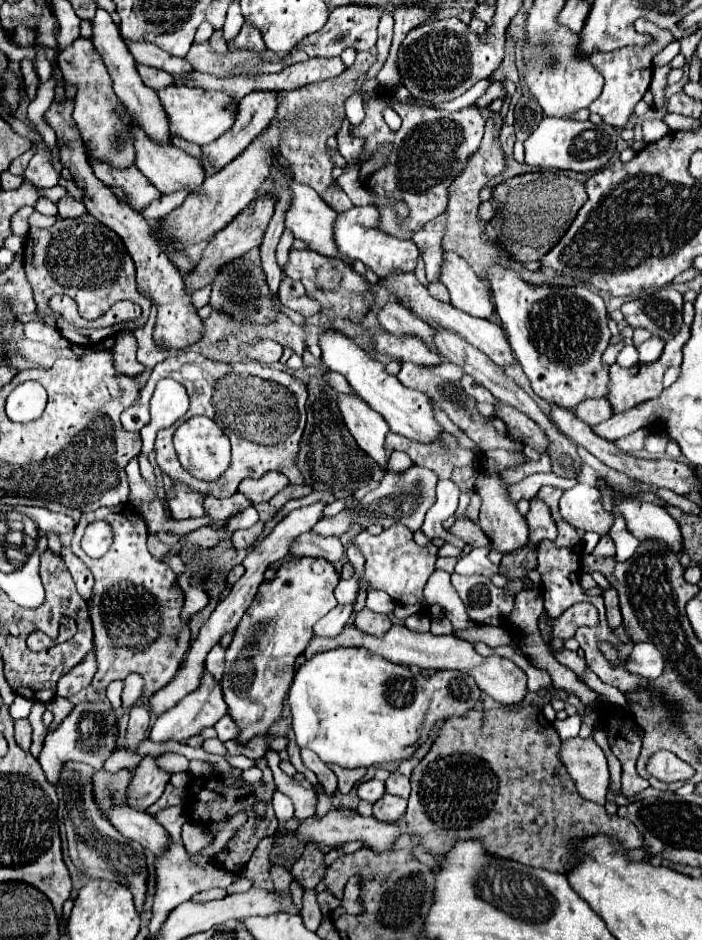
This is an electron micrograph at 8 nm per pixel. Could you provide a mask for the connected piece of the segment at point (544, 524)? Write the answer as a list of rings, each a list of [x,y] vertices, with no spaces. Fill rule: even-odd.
[[[536,498],[530,500],[530,510],[526,514],[526,522],[530,528],[530,542],[540,544],[542,540],[556,540],[556,526],[550,516],[550,510],[544,502]]]

